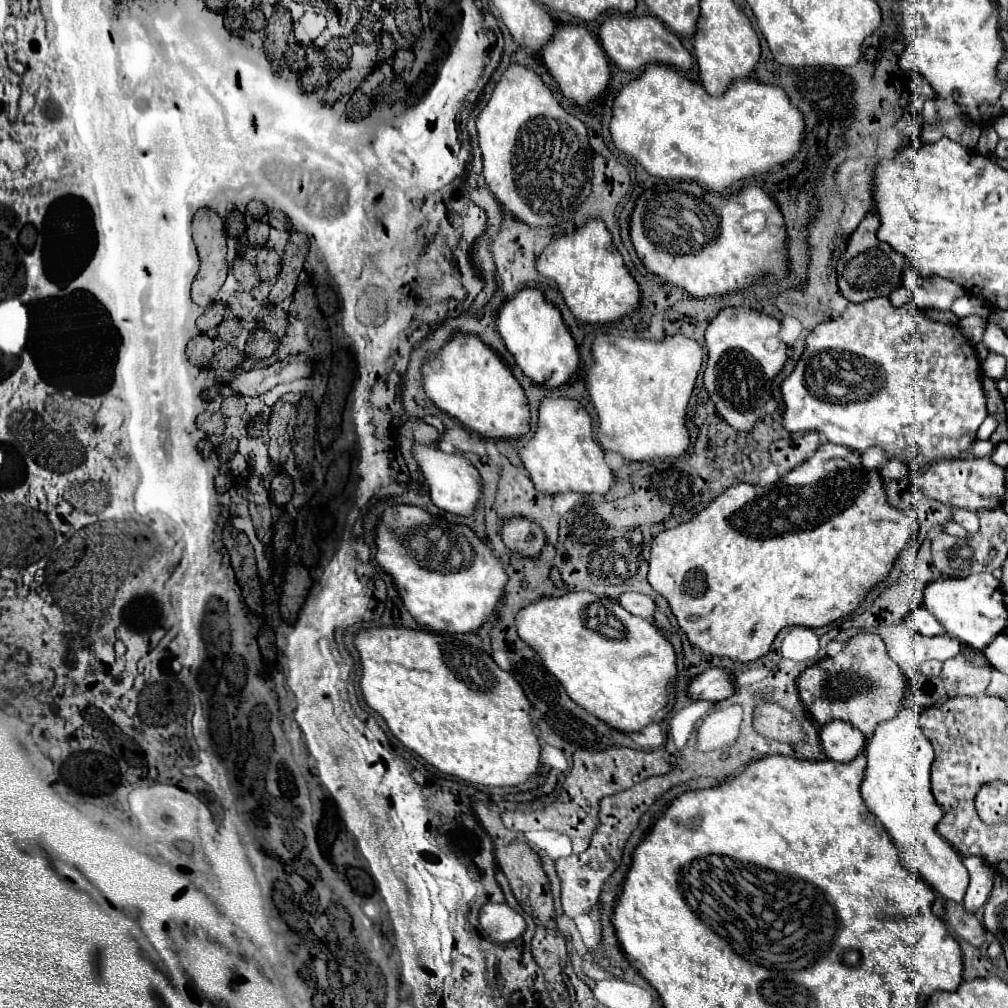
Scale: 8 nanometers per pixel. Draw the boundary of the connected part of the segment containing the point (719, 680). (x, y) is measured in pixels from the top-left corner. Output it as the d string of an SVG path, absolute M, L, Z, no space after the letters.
M708 668L700 676L696 676L692 680L692 684L688 686L688 696L692 700L706 700L712 704L716 704L732 694L734 694L732 678L722 668Z

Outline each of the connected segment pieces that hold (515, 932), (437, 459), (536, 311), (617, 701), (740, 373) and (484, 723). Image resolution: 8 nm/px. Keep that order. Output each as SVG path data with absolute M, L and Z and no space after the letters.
M508 904L482 906L478 920L482 930L492 930L492 940L496 942L512 942L526 930L524 918Z
M414 444L412 446L412 456L422 472L424 484L430 490L430 498L432 502L450 514L458 514L458 516L468 516L472 514L480 492L482 492L482 480L478 470L472 466L470 460L466 460L460 454L444 454L442 450L438 450L432 444Z
M522 288L502 304L496 320L496 330L502 336L508 352L514 356L522 372L536 384L562 386L578 370L580 356L574 338L570 336L558 308L544 298L538 288Z
M568 592L564 596L540 598L516 614L516 632L544 662L566 694L590 714L622 732L640 732L668 714L668 688L676 678L676 654L672 644L652 622L626 612L616 600L598 598L590 592Z
M724 308L706 330L708 366L704 386L718 414L738 430L750 430L762 416L776 410L770 394L772 378L786 362L786 344L780 338L780 322L752 308Z
M382 626L382 628L360 630L354 636L354 646L356 646L356 650L360 654L360 662L362 662L360 690L362 690L366 704L386 720L390 732L406 748L414 750L428 764L432 764L434 768L438 768L444 774L462 778L462 780L472 782L472 784L484 784L484 786L518 786L518 784L526 782L538 770L538 766L540 766L540 744L538 744L538 738L532 732L532 724L530 724L530 702L526 700L520 684L508 672L500 670L486 652L482 652L482 650L478 650L478 648L466 644L466 642L446 638L444 634L432 634L432 632L412 630L412 628L402 628L402 626Z

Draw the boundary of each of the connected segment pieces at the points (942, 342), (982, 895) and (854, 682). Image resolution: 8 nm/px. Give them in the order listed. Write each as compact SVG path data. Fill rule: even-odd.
M888 298L848 304L842 318L822 322L808 334L800 362L782 382L782 426L788 432L816 430L830 442L860 454L866 448L880 446L888 458L900 456L912 470L922 470L940 458L958 456L976 440L976 430L988 416L978 378L980 370L974 346L962 332L920 314L914 302L902 308L894 308Z
M978 856L962 858L962 862L970 872L970 886L964 896L964 908L970 914L976 914L976 910L982 908L990 896L990 888L994 882L994 868Z
M860 632L852 636L842 652L834 658L824 658L806 668L798 678L800 700L812 722L824 726L838 718L858 728L868 740L880 722L892 720L902 710L906 676L902 668L888 656L878 634Z

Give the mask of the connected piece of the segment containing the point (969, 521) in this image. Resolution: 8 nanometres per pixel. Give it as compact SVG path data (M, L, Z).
M952 508L952 520L962 524L968 532L976 532L978 530L978 514L972 510L964 510L964 508Z

